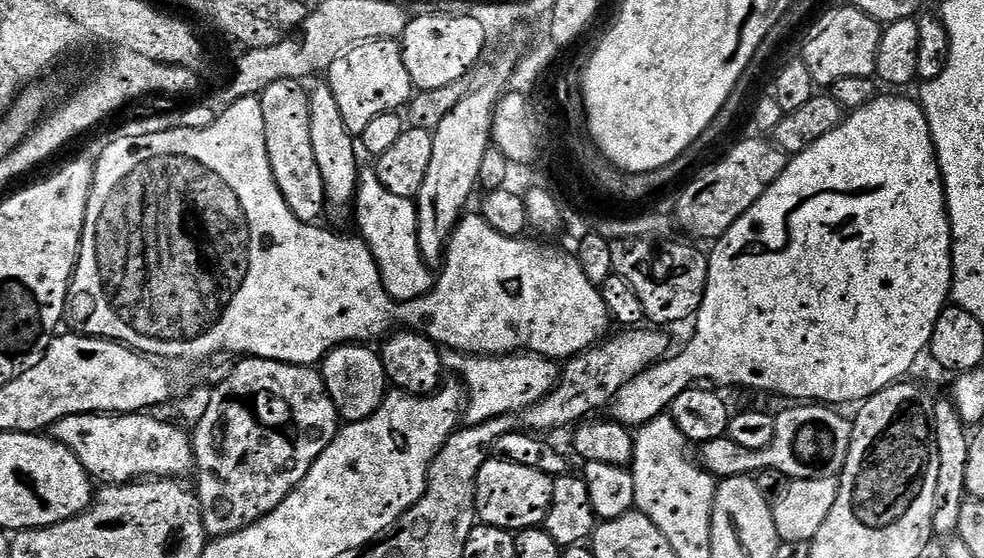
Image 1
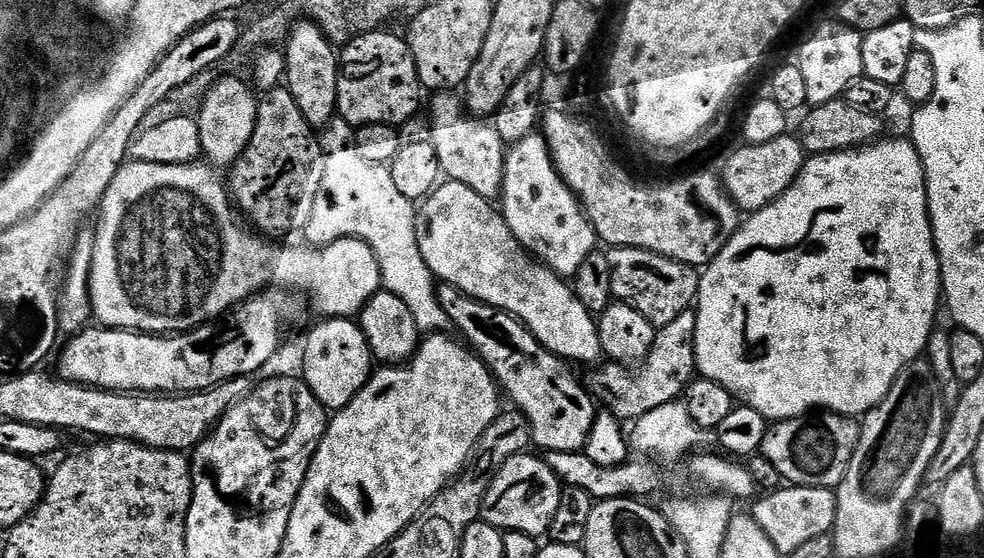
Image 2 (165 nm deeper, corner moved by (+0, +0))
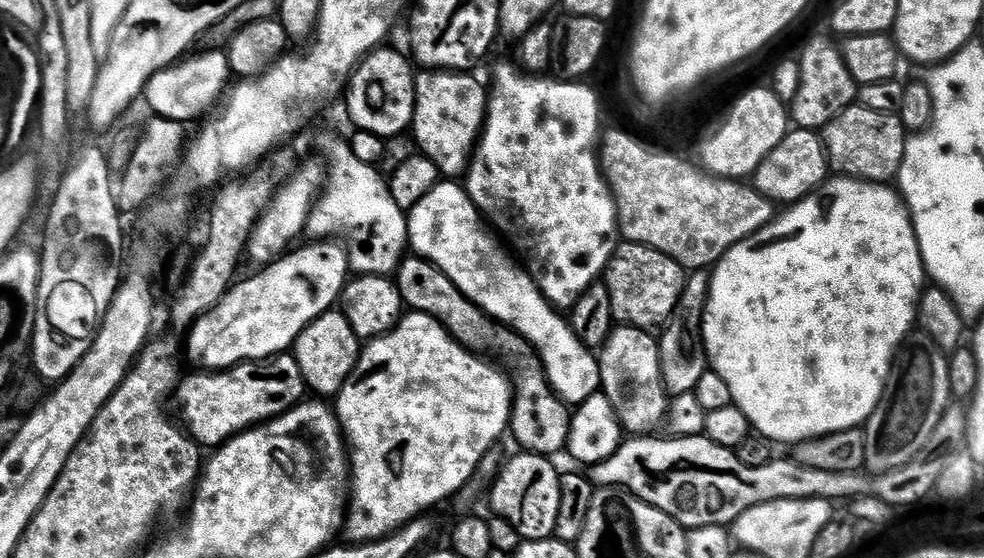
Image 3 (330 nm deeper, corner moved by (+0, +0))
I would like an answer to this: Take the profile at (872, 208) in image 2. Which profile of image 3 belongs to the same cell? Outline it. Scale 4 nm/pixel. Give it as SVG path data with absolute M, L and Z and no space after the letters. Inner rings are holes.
M837 175L805 200L799 200L781 212L784 213L781 216L779 213L765 228L734 245L711 269L708 305L704 311L704 349L708 351L711 371L716 372L726 386L730 386L733 405L746 414L753 429L769 442L795 446L803 440L813 440L815 436L860 428L872 417L872 411L878 406L888 384L893 363L902 345L909 339L908 331L912 324L914 328L917 323L921 295L926 288L926 273L908 205L899 191L888 184Z

